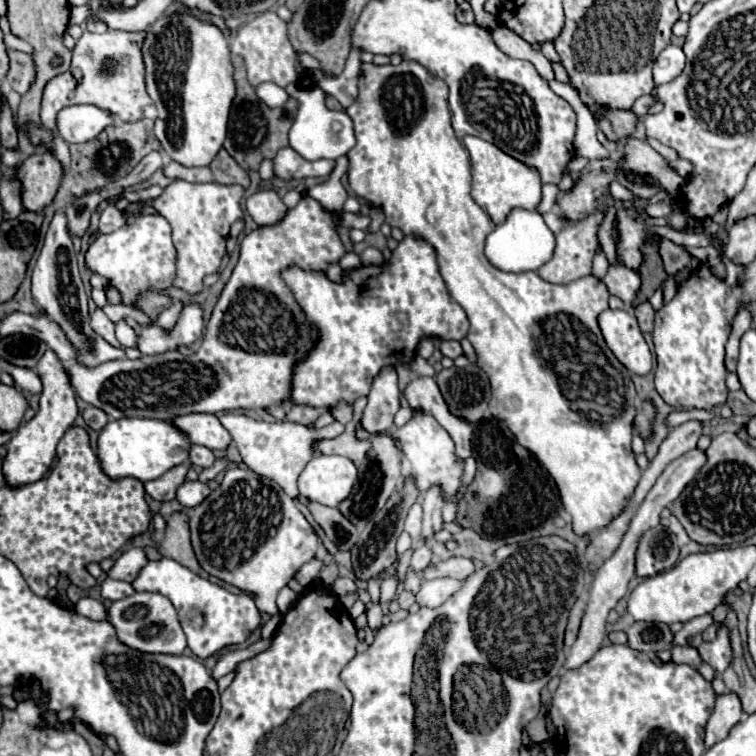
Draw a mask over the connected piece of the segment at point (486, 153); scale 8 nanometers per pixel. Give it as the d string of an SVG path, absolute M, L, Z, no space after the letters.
M465 136L463 144L471 154L471 176L473 176L471 196L479 204L479 208L495 224L505 222L507 214L517 206L527 208L527 210L537 208L537 204L541 200L541 180L539 180L539 174L533 168L529 168L529 166L521 164L519 160L507 156L495 144L487 142L479 136Z

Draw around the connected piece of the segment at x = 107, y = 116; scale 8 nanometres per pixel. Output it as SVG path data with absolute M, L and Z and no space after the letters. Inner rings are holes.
M77 104L63 108L57 118L59 134L71 144L87 142L99 136L111 124L113 124L113 114L91 104Z

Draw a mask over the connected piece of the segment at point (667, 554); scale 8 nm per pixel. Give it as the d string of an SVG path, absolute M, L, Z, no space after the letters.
M665 526L647 530L637 548L637 576L647 578L669 570L679 560L677 536Z

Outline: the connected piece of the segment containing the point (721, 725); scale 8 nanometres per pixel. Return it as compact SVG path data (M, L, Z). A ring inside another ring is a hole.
M735 692L719 694L715 710L713 710L713 714L707 722L707 728L705 728L707 748L713 746L715 742L721 742L729 734L731 726L735 726L741 718L743 718L743 708L741 708L739 696Z

